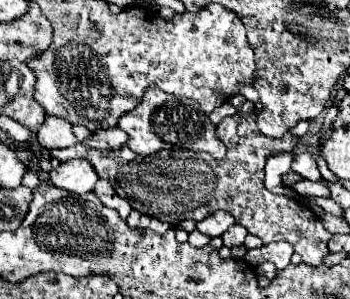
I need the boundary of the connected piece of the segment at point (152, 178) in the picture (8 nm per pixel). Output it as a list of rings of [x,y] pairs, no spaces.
[[[255,114],[225,118],[217,126],[217,138],[221,138],[227,146],[227,158],[221,162],[209,158],[209,154],[205,152],[193,150],[159,150],[151,156],[139,156],[127,146],[123,146],[121,150],[101,152],[87,148],[85,144],[51,150],[51,156],[59,162],[65,162],[69,158],[87,158],[97,170],[99,178],[103,178],[105,174],[113,182],[115,192],[121,198],[129,200],[131,208],[137,212],[175,224],[185,218],[197,222],[203,220],[207,214],[225,210],[237,220],[237,224],[245,226],[249,234],[259,236],[263,244],[285,240],[293,246],[293,250],[305,264],[321,266],[323,258],[329,254],[327,242],[331,238],[331,234],[323,228],[321,218],[297,200],[271,194],[263,184],[265,160],[277,152],[297,148],[299,140],[293,138],[289,132],[283,138],[267,138],[259,132]]]

